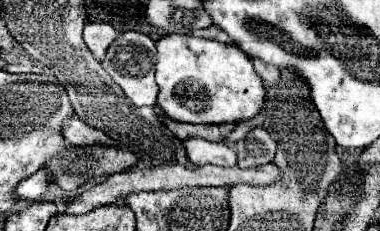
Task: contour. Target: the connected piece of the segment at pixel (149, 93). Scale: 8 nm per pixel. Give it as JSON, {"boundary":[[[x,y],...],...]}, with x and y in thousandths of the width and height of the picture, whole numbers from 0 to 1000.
{"boundary":[[[329,139],[282,208],[282,234],[266,277],[355,459],[408,459],[418,390],[408,364],[408,260],[413,260],[413,216],[408,182],[392,156],[371,139]]]}

